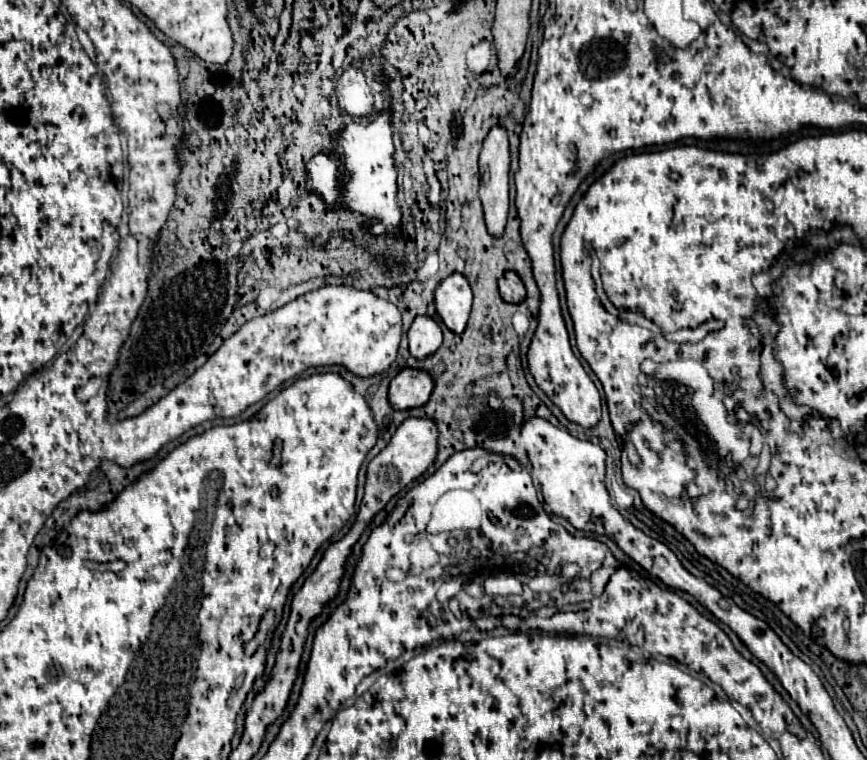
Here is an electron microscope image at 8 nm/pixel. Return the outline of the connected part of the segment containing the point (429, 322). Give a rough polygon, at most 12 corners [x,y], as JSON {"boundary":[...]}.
{"boundary":[[417,317],[407,335],[415,359],[433,355],[443,341],[431,317]]}

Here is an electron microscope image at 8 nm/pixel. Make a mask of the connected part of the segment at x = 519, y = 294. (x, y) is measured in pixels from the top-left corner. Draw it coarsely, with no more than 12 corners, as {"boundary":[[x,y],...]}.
{"boundary":[[515,271],[499,279],[503,301],[521,303],[525,285]]}

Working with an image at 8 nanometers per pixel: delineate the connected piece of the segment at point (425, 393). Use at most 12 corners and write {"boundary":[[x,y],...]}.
{"boundary":[[401,369],[389,383],[393,409],[429,401],[433,379]]}

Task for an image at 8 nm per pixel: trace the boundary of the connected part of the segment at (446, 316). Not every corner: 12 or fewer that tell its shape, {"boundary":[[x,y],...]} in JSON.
{"boundary":[[459,273],[435,293],[441,321],[457,335],[471,313],[471,287]]}

